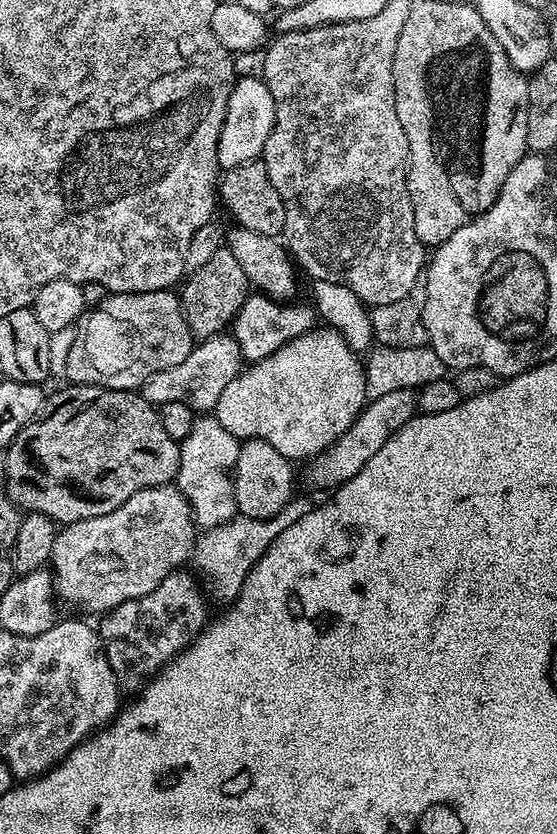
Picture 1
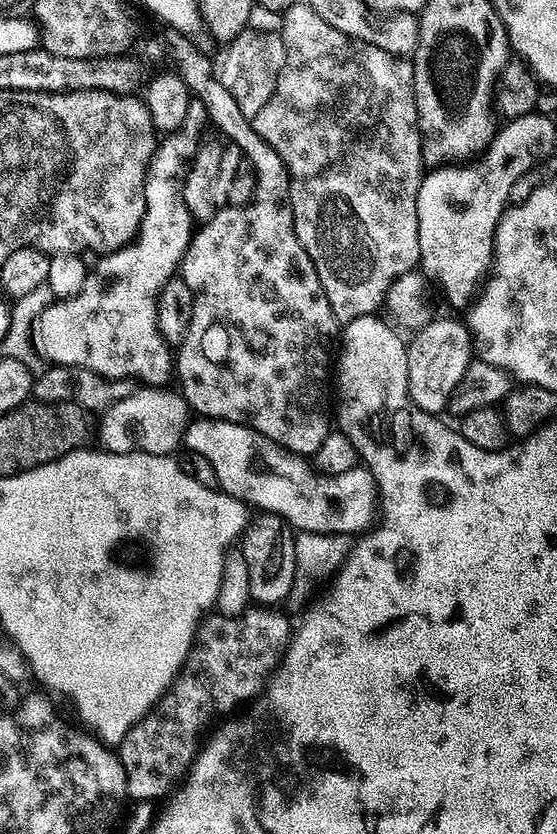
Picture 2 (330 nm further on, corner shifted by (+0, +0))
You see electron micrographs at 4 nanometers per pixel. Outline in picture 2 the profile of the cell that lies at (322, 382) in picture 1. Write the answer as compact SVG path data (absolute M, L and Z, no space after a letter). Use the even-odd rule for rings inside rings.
M140 386L137 389L137 392L136 389L129 391L121 400L109 404L99 417L99 447L114 454L141 452L167 456L175 453L175 448L179 449L184 442L186 405L183 395L174 390L166 392L168 390L160 386Z

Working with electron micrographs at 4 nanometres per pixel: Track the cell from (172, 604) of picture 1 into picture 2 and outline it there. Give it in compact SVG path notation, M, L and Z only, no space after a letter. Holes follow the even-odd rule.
M266 606L249 607L238 617L212 614L203 621L196 632L192 649L187 652L186 662L176 676L176 681L118 745L122 770L126 772L126 790L133 801L156 802L159 796L167 797L184 780L196 761L196 754L200 751L209 729L221 718L243 709L252 702L247 700L254 699L259 692L261 695L267 689L268 681L288 650L288 641L292 639L293 631L293 625L288 625L287 618L280 610L271 610Z

